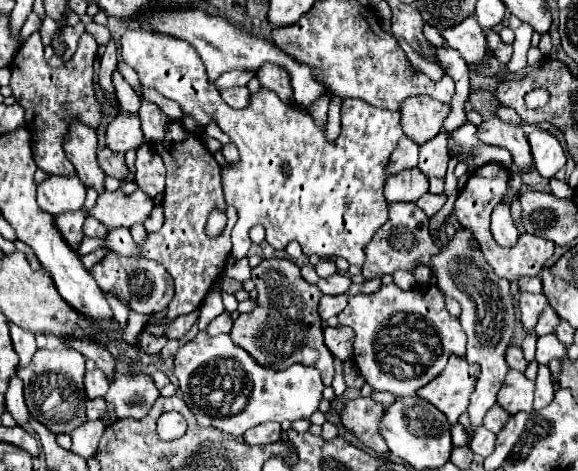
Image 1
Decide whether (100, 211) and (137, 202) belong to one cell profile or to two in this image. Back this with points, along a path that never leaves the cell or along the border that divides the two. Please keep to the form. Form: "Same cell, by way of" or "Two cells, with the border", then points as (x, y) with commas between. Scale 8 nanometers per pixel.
Same cell, by way of (119, 210)

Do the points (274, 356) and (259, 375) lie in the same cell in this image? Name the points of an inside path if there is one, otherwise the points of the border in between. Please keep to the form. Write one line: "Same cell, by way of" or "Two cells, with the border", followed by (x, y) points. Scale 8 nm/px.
Two cells, with the border (230, 333), (233, 342), (247, 350), (259, 364), (281, 370), (287, 369), (290, 365), (296, 363), (314, 366), (322, 374), (323, 384), (326, 387)

